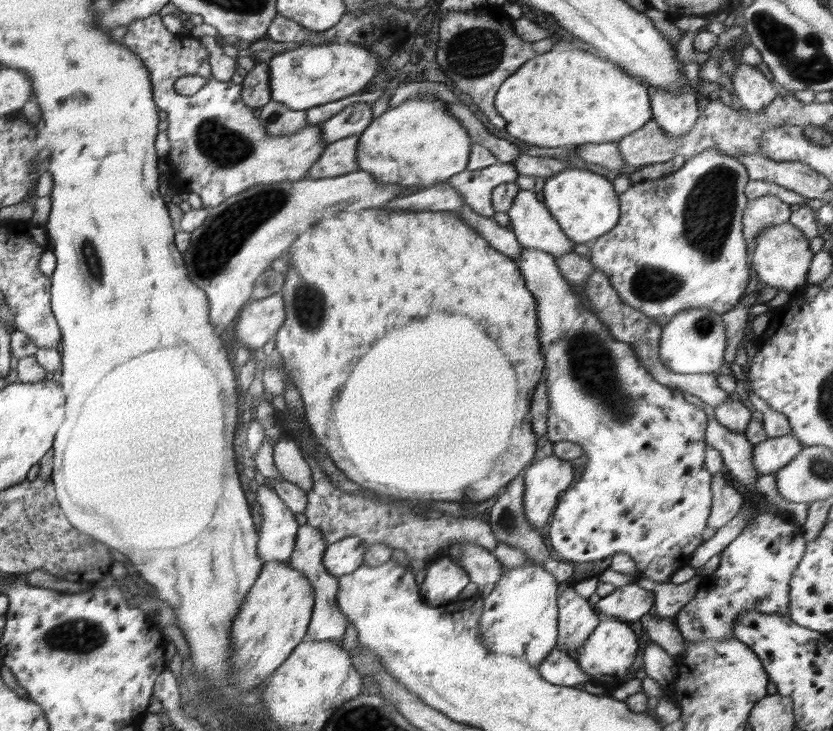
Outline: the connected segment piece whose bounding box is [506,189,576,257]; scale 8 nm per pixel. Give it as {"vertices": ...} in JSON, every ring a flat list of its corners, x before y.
{"vertices":[[520,189,506,214,510,217,510,226,512,226,517,241,523,247,535,248,557,257,573,251,576,245,562,232,558,221,550,214,546,205,536,199,534,190]]}

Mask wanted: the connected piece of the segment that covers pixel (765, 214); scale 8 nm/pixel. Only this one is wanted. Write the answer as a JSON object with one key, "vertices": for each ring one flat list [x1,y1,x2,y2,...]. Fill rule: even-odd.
{"vertices":[[764,195,747,202,742,215,742,236,746,241,750,264,756,237,768,230,769,226,788,221,790,215,790,205,774,195]]}

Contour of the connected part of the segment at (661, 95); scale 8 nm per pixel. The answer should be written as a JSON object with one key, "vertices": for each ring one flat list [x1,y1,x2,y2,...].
{"vertices":[[689,85,667,92,657,90,651,97,653,119,663,128,666,136,684,136,696,122,698,111,696,93]]}

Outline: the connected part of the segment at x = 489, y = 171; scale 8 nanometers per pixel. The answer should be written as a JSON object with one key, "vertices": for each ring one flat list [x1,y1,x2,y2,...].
{"vertices":[[500,161,478,170,463,170,447,181,455,188,476,214,491,218,495,213,492,206,492,191,504,182,516,182,520,174,512,164]]}

